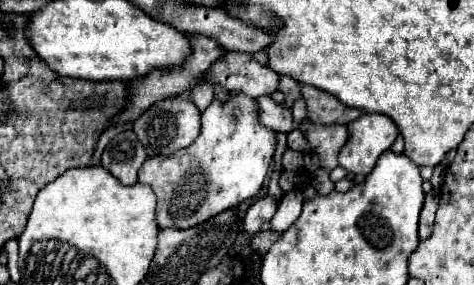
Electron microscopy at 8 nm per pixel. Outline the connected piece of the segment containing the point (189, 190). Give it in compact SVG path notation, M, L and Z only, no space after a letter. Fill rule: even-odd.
M229 93L227 101L213 99L209 107L201 115L201 133L199 137L187 147L179 149L173 155L167 157L149 157L141 169L139 169L139 181L149 185L153 193L157 195L159 209L157 209L157 223L161 229L177 227L177 229L189 229L193 225L199 225L207 221L209 217L215 217L217 213L235 207L247 199L255 199L259 191L263 189L263 181L269 173L269 165L275 153L277 145L277 133L259 121L259 107L257 99L245 95L245 93ZM201 167L201 183L191 183L191 177Z

